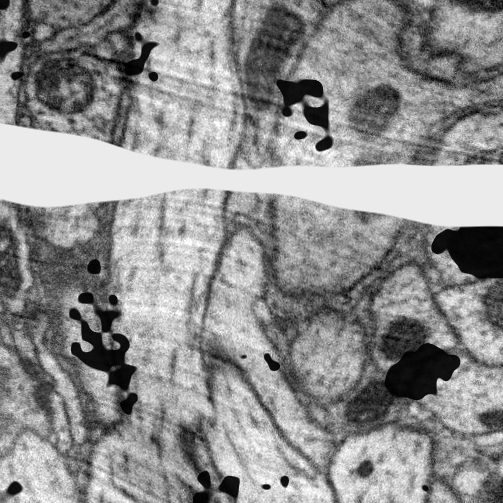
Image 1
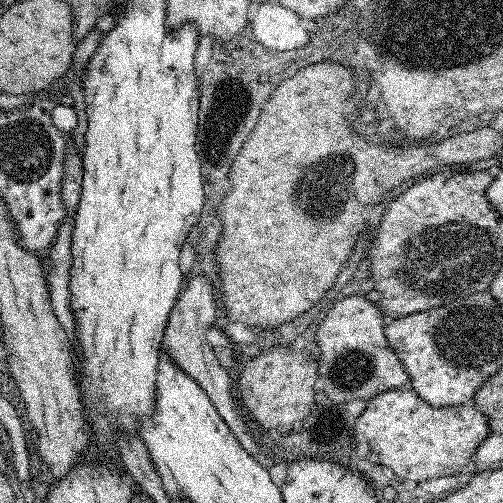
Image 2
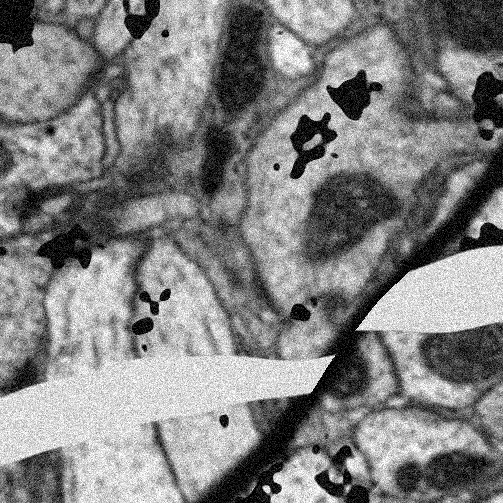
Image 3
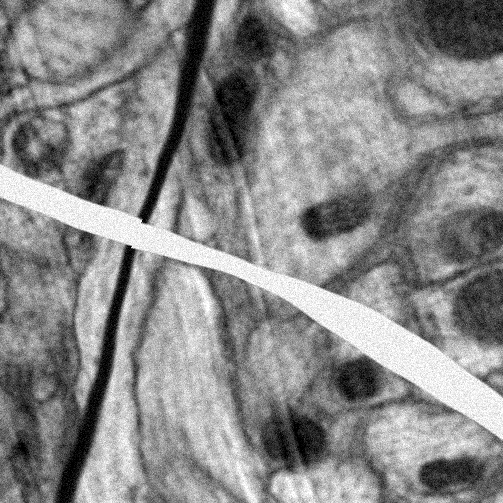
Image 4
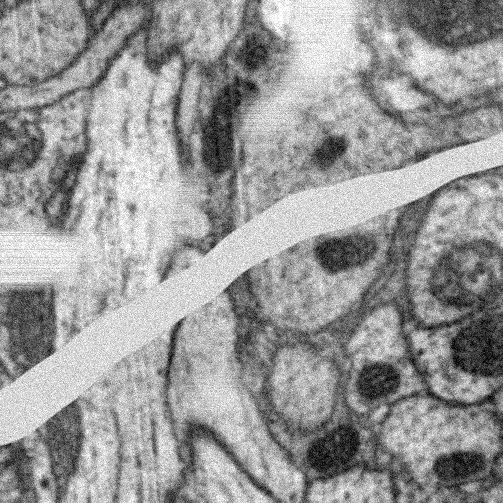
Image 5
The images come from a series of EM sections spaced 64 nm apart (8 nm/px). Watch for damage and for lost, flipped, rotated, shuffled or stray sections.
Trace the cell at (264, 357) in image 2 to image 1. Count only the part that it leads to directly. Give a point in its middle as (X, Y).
(331, 358)

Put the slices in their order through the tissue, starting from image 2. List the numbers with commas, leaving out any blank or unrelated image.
2, 1, 5, 4, 3

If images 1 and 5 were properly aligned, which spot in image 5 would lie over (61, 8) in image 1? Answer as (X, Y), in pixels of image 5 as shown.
(17, 66)

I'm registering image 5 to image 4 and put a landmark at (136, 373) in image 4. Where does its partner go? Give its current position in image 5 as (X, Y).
(168, 387)

